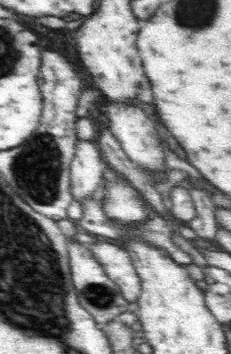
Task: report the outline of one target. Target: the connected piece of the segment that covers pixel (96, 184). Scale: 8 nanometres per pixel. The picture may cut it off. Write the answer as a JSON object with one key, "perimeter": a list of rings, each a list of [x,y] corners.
{"perimeter":[[[78,139],[70,166],[70,191],[72,198],[82,202],[100,190],[108,164],[97,143]]]}

